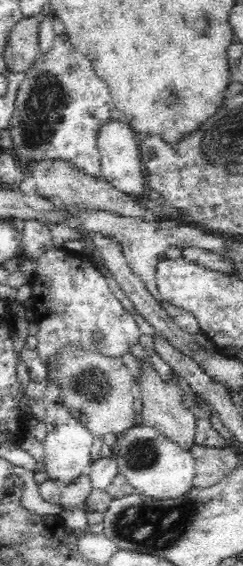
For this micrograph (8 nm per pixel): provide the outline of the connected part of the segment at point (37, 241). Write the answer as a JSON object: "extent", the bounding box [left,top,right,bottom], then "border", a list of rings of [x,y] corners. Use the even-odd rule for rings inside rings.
{"extent":[20,220,54,262],"border":[[[37,220],[24,222],[22,254],[20,260],[30,258],[34,262],[46,251],[54,249],[53,237],[46,222]]]}

